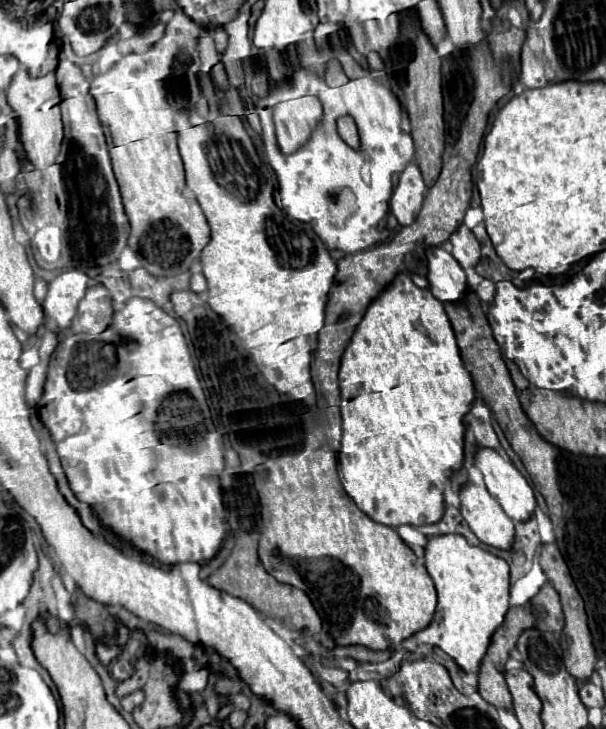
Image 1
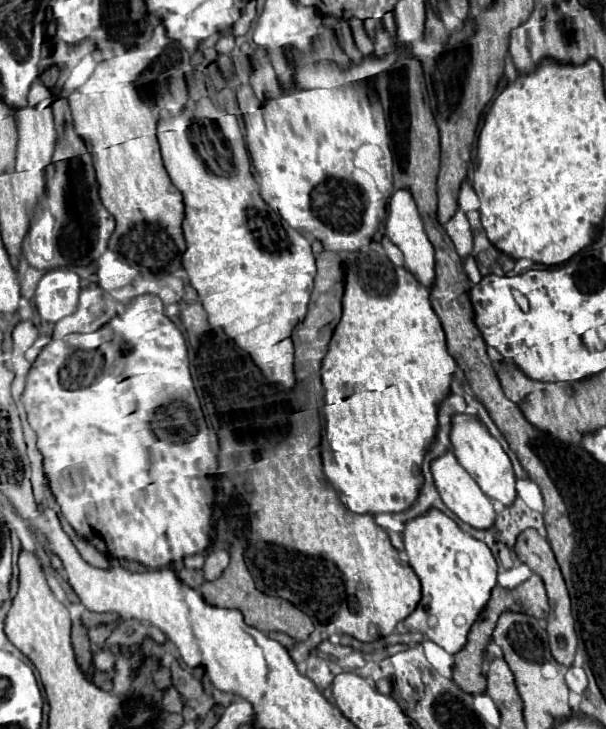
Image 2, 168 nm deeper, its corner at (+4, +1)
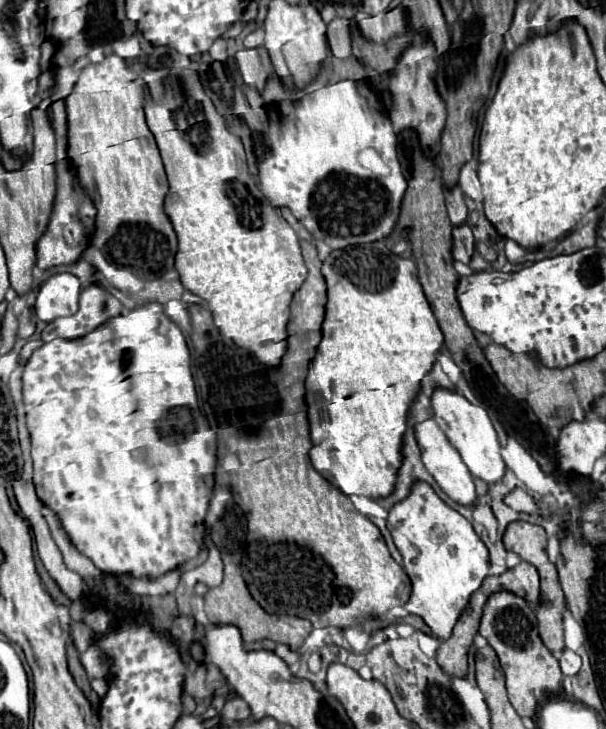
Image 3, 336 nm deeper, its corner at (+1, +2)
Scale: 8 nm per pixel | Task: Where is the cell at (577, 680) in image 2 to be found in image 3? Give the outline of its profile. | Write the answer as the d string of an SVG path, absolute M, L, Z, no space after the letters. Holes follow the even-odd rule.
M564 650L562 656L560 656L560 668L566 676L576 676L580 672L580 666L582 666L582 660L576 652L572 650Z

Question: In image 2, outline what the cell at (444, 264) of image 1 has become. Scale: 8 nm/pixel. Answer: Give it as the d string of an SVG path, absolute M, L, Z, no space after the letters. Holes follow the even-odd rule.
M395 191L391 201L389 201L389 217L387 217L387 237L391 243L395 243L403 257L405 257L405 267L417 277L417 281L425 287L433 285L433 245L429 243L425 235L425 227L421 223L421 215L417 215L417 205L413 203L413 197L409 191Z

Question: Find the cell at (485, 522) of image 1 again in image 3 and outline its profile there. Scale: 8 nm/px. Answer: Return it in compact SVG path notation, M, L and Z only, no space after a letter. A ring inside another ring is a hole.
M426 420L426 422L416 426L416 436L418 436L418 446L422 450L422 462L424 462L426 470L434 476L438 486L444 490L444 494L448 498L452 498L454 502L458 502L460 506L470 506L472 508L476 504L476 500L478 500L472 474L470 474L468 466L462 462L458 450L448 442L448 438L440 430L440 426L434 420Z

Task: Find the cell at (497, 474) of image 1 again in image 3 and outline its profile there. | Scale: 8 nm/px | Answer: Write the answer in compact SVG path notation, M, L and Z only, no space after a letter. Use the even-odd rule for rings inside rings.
M438 388L432 396L432 410L434 410L434 420L450 440L450 444L460 452L464 464L472 472L474 478L480 478L488 482L490 486L500 482L506 474L506 462L500 454L500 440L498 434L488 418L488 412L482 406L470 404L462 394L448 392L444 388Z

